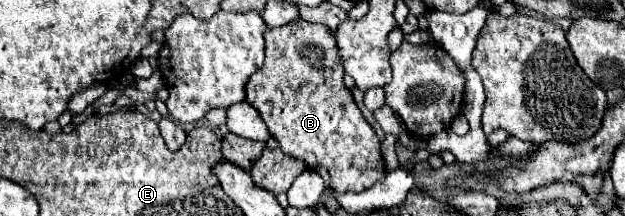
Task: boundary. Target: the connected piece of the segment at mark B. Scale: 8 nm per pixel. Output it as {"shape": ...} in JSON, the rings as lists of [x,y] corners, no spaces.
{"shape":[[[297,19],[295,23],[267,31],[265,63],[255,75],[251,75],[245,87],[245,101],[261,113],[271,137],[279,143],[283,153],[303,159],[309,171],[313,171],[317,165],[327,167],[331,175],[331,189],[335,193],[363,191],[371,187],[375,179],[385,179],[387,173],[381,155],[381,141],[373,127],[365,121],[351,91],[343,85],[343,73],[345,71],[333,33],[323,25]]]}

